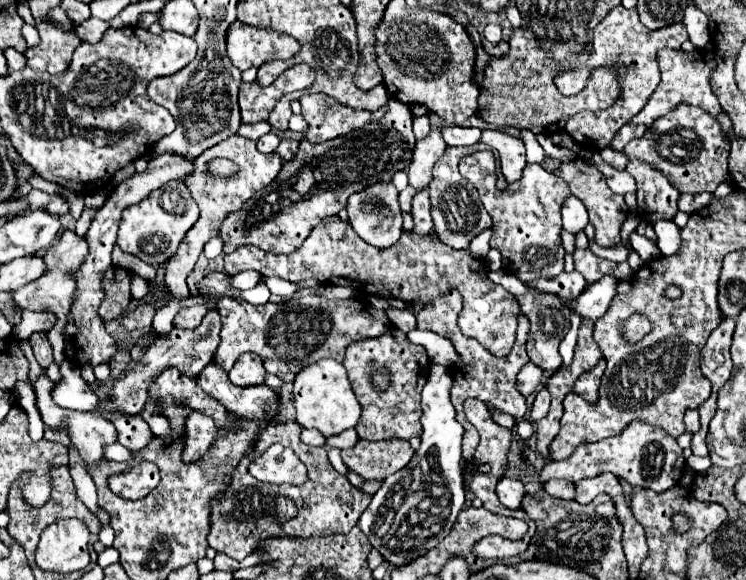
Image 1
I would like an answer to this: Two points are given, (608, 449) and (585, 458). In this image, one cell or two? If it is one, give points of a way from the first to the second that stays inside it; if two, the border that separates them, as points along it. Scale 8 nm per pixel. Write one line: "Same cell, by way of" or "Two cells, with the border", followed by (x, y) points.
Same cell, by way of (598, 456)

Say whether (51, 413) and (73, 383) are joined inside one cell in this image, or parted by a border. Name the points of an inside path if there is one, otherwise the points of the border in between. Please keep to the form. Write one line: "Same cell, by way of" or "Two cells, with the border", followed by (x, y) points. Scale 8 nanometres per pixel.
Two cells, with the border (56, 383), (55, 389), (52, 391), (52, 397), (55, 399), (55, 402), (60, 407), (65, 407), (68, 409), (73, 409), (81, 412), (99, 411)

